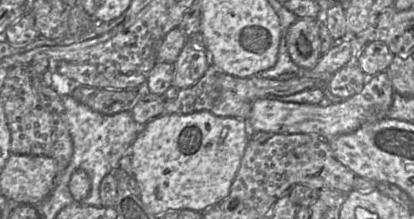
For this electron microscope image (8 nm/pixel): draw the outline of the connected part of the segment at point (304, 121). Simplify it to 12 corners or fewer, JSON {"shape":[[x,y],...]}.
{"shape":[[386,71],[329,105],[261,98],[253,131],[315,134],[329,142],[387,118]]}

